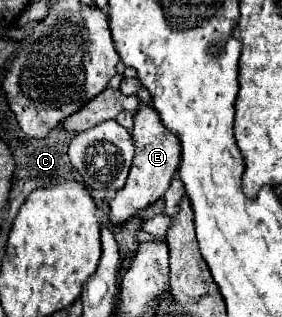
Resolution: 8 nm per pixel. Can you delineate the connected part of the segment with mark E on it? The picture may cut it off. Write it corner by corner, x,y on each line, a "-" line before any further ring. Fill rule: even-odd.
140,102
138,112
134,116
132,138
134,138
134,144
136,144
134,164
130,168
126,186
122,190
118,190
114,200
110,202
110,220
114,220
114,224
122,224
122,220
128,220
130,216
134,216
136,210
146,208
152,202
156,202
158,198
162,198
164,192
168,190
174,174
178,172
178,166
180,166
182,150
180,150
178,136
172,134
162,124
158,112
146,102

